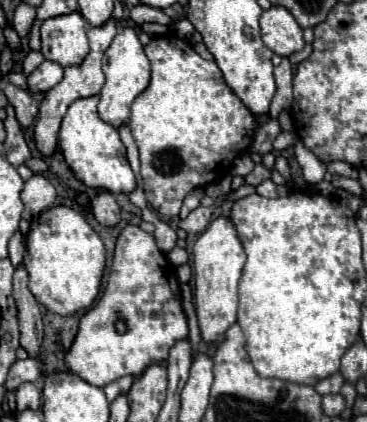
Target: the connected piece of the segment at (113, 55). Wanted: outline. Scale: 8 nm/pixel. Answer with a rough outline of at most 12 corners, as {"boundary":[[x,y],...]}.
{"boundary":[[133,28],[103,54],[99,114],[119,128],[149,86],[149,58]]}

